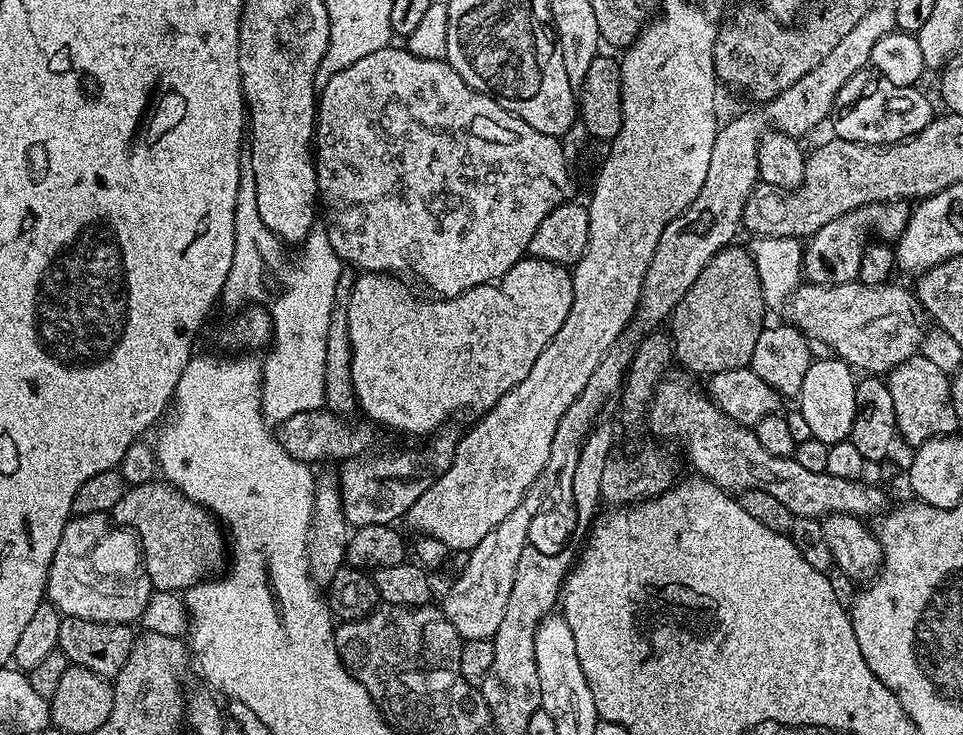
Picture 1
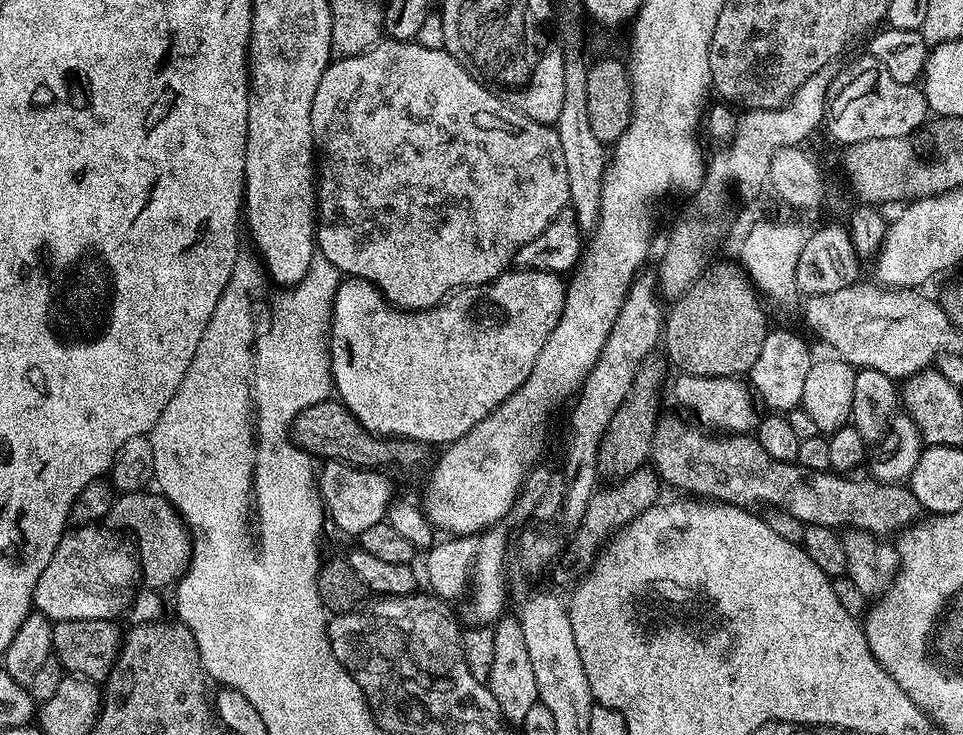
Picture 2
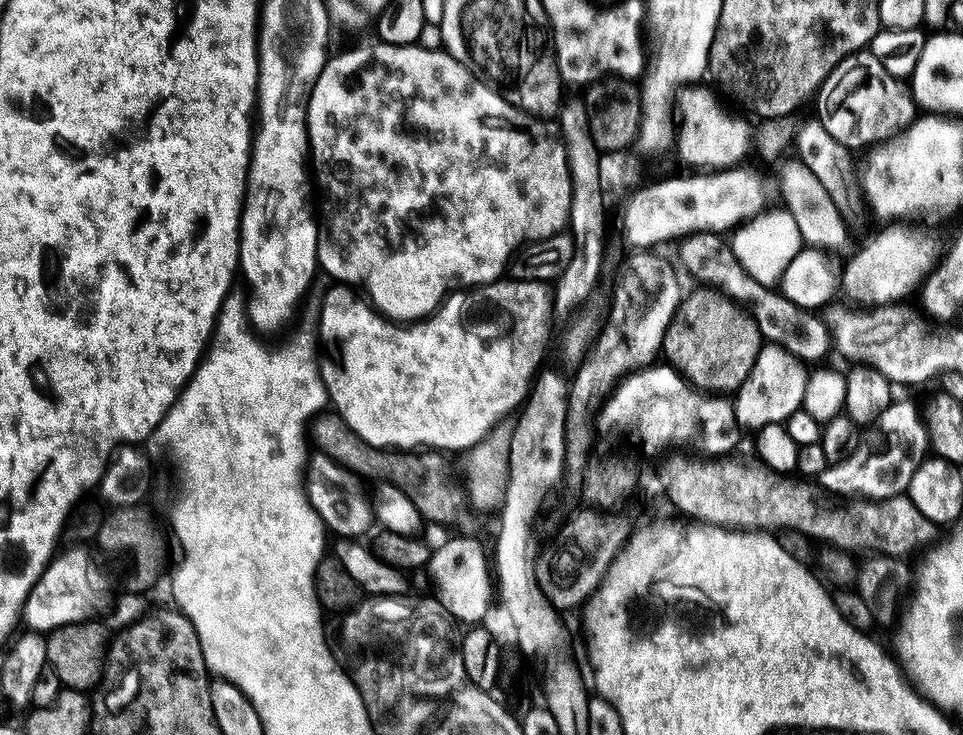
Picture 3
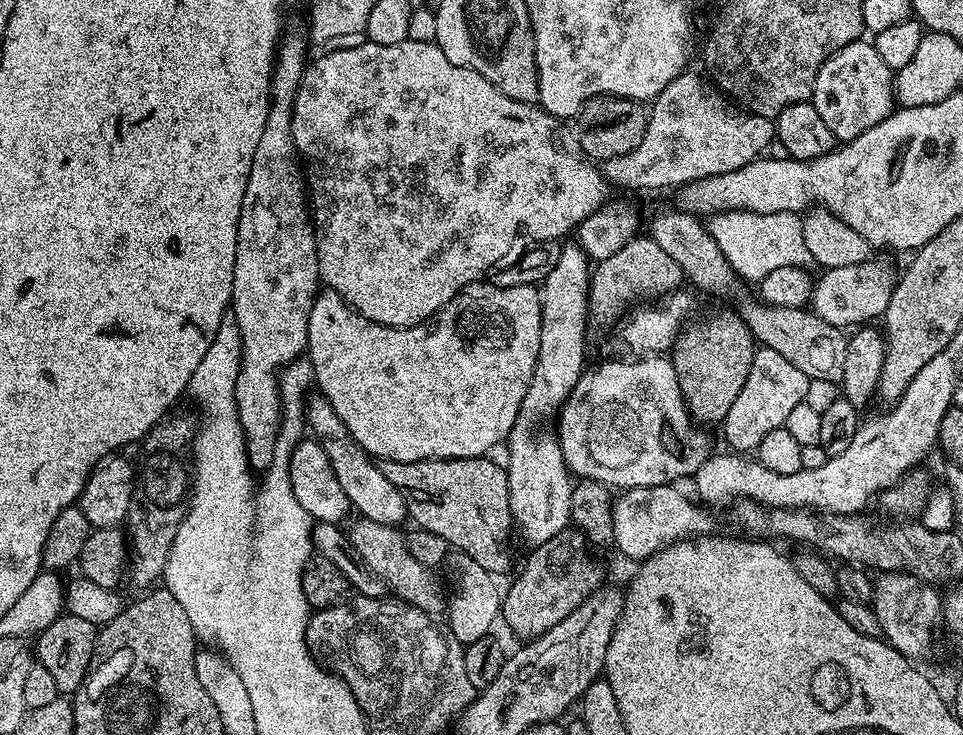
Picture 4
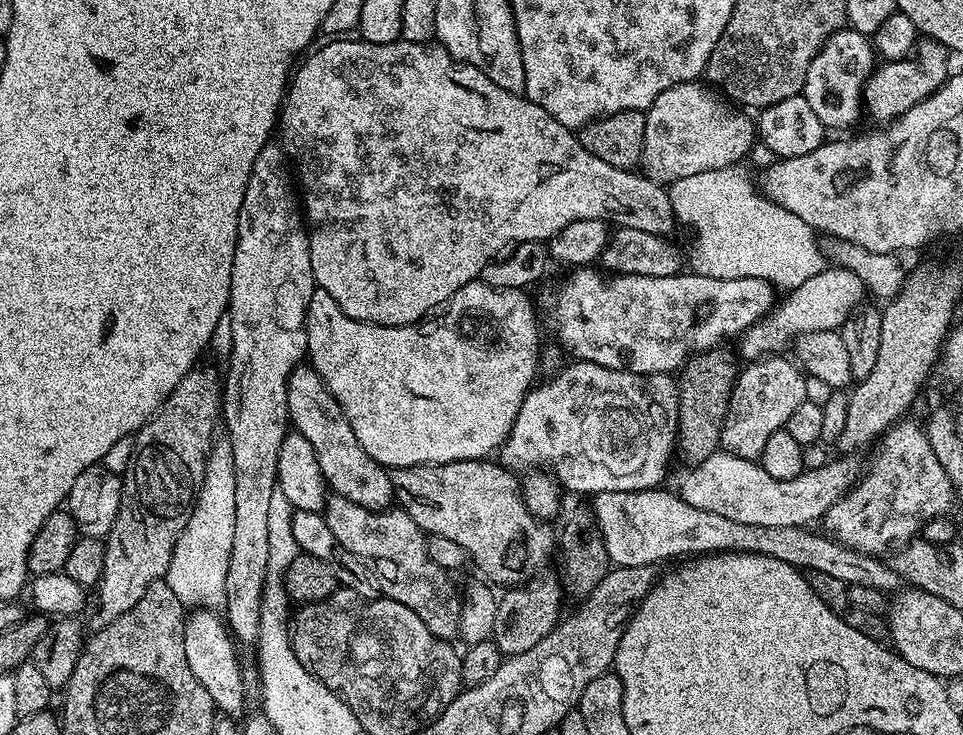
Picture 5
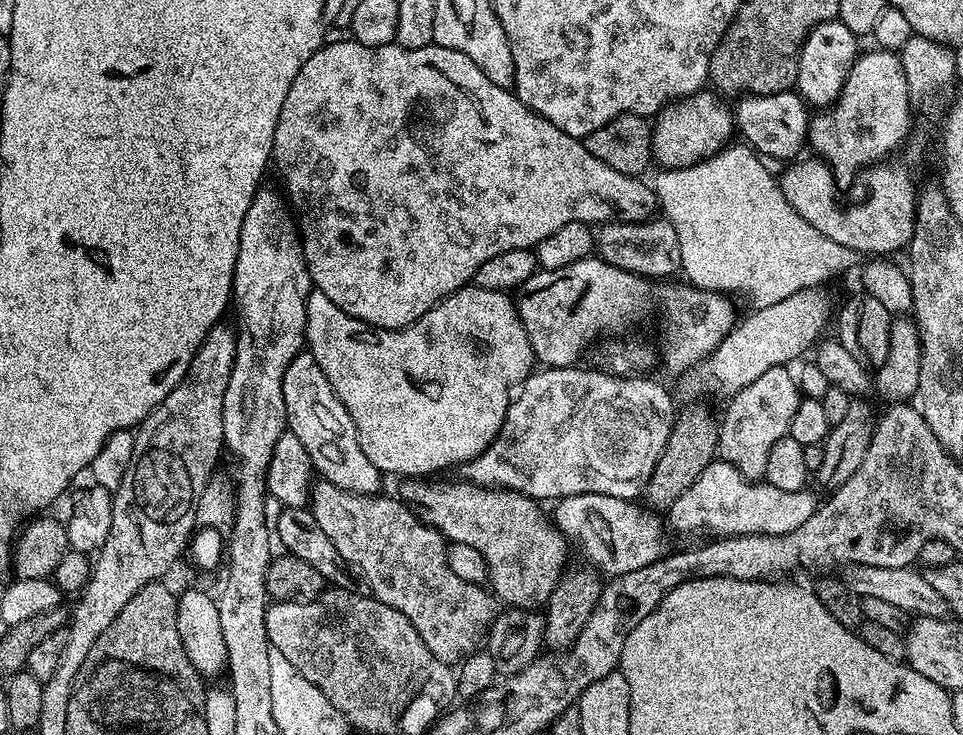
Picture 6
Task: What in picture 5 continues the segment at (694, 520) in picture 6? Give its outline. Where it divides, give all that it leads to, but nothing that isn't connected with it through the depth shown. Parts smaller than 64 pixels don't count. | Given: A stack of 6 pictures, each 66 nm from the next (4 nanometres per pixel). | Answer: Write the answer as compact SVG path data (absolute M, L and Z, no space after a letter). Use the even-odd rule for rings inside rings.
M717 450L706 458L706 462L695 465L692 472L678 487L678 495L684 499L687 504L694 506L698 510L708 510L710 514L722 514L722 518L730 518L730 522L742 522L750 526L778 526L778 527L798 527L812 526L812 523L823 521L825 514L837 502L847 494L849 488L856 483L858 471L856 472L855 459L840 458L844 460L829 459L822 470L805 470L798 474L798 478L789 480L779 480L770 478L766 470L760 468L755 460L738 458L734 454Z

